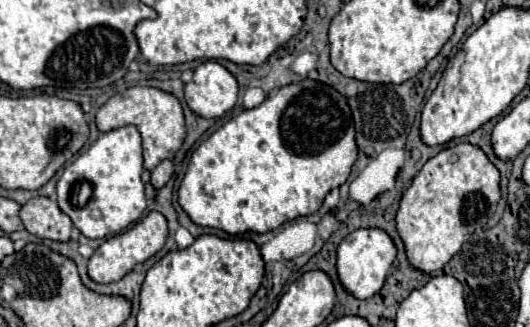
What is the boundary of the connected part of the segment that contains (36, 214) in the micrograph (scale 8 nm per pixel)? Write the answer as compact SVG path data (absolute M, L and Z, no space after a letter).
M34 197L22 205L20 219L24 227L42 239L68 241L72 231L72 221L58 209L58 203L50 197Z

